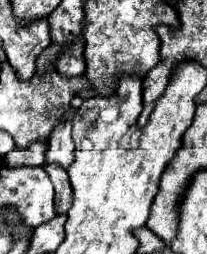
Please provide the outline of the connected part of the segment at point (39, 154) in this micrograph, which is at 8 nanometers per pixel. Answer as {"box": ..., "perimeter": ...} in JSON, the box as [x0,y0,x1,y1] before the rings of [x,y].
{"box":[16,141,46,165],"perimeter":[[[36,141],[26,149],[16,149],[20,155],[22,165],[42,165],[44,163],[44,153],[46,153],[46,141]]]}

